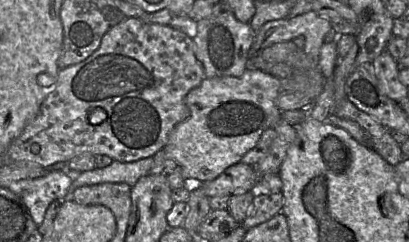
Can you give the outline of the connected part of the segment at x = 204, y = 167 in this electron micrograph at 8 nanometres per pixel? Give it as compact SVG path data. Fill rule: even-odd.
M247 68L239 77L206 77L187 94L189 116L169 136L163 148L166 157L181 167L185 180L195 179L201 183L214 180L227 168L240 162L244 154L257 144L266 129L274 128L280 122L282 111L277 105L280 92L280 79L257 69Z

